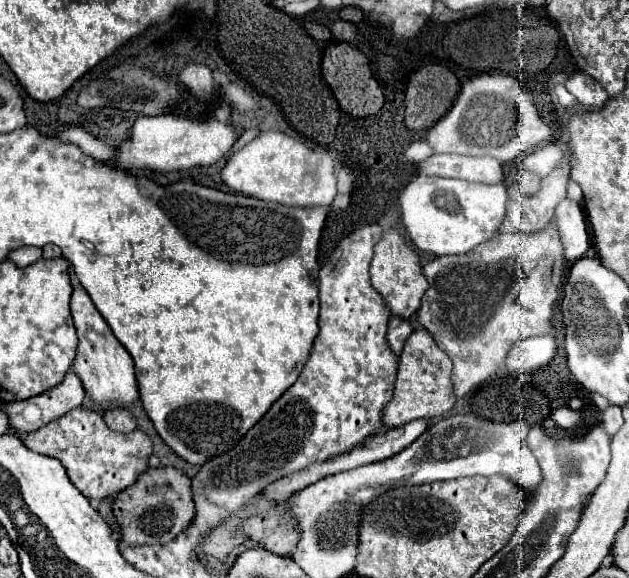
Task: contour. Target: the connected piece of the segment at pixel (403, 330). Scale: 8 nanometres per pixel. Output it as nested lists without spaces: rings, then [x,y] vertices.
[[[392,317],[388,321],[388,347],[392,349],[394,355],[400,355],[402,353],[402,347],[404,347],[404,341],[410,337],[412,333],[412,327],[410,327],[410,321],[404,321],[400,317]]]

